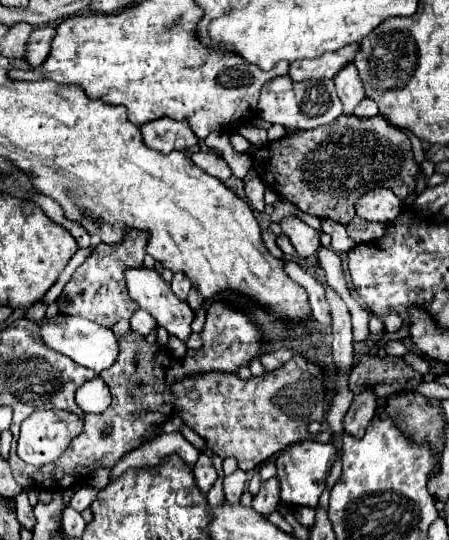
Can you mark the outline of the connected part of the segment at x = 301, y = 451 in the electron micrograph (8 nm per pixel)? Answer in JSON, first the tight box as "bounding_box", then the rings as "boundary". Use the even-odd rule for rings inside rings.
{"bounding_box":[278,440,336,508],"boundary":[[[304,440],[296,442],[294,446],[286,448],[278,458],[278,478],[280,478],[280,500],[284,504],[296,504],[296,506],[310,506],[314,508],[318,504],[320,494],[326,488],[326,478],[330,476],[330,468],[336,460],[336,442],[316,442],[316,440]]]}

